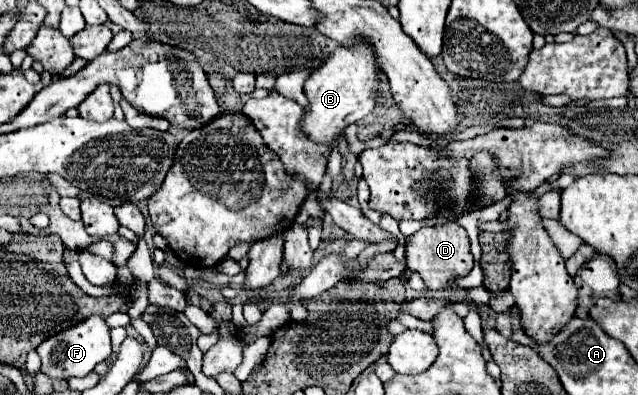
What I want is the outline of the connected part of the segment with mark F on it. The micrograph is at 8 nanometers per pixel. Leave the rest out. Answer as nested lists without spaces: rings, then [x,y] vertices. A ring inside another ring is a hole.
[[[92,315],[80,325],[72,329],[60,331],[38,345],[38,355],[42,359],[42,371],[50,379],[68,379],[68,377],[84,377],[88,375],[98,363],[106,361],[112,355],[112,341],[110,341],[110,327],[106,325],[102,315]]]

